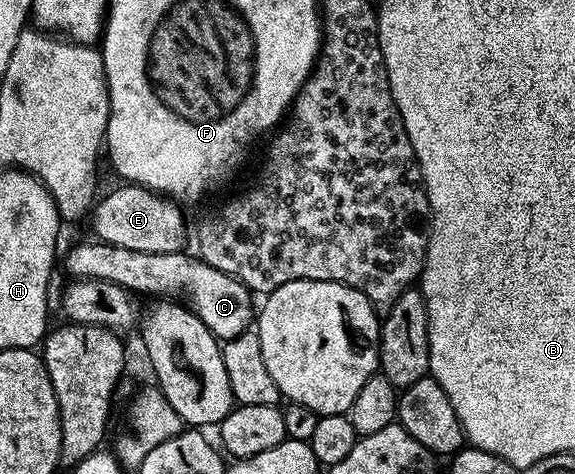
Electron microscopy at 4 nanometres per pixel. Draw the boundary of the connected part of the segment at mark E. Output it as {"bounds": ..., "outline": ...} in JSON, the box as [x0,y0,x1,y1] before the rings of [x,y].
{"bounds":[92,183,186,253],"outline":[[[137,183],[118,185],[115,191],[110,191],[106,196],[99,198],[92,208],[92,220],[94,219],[94,231],[101,242],[119,247],[120,249],[136,249],[140,253],[176,253],[185,248],[186,243],[186,219],[175,200],[158,194],[157,191],[149,191],[146,187],[140,187]]]}

